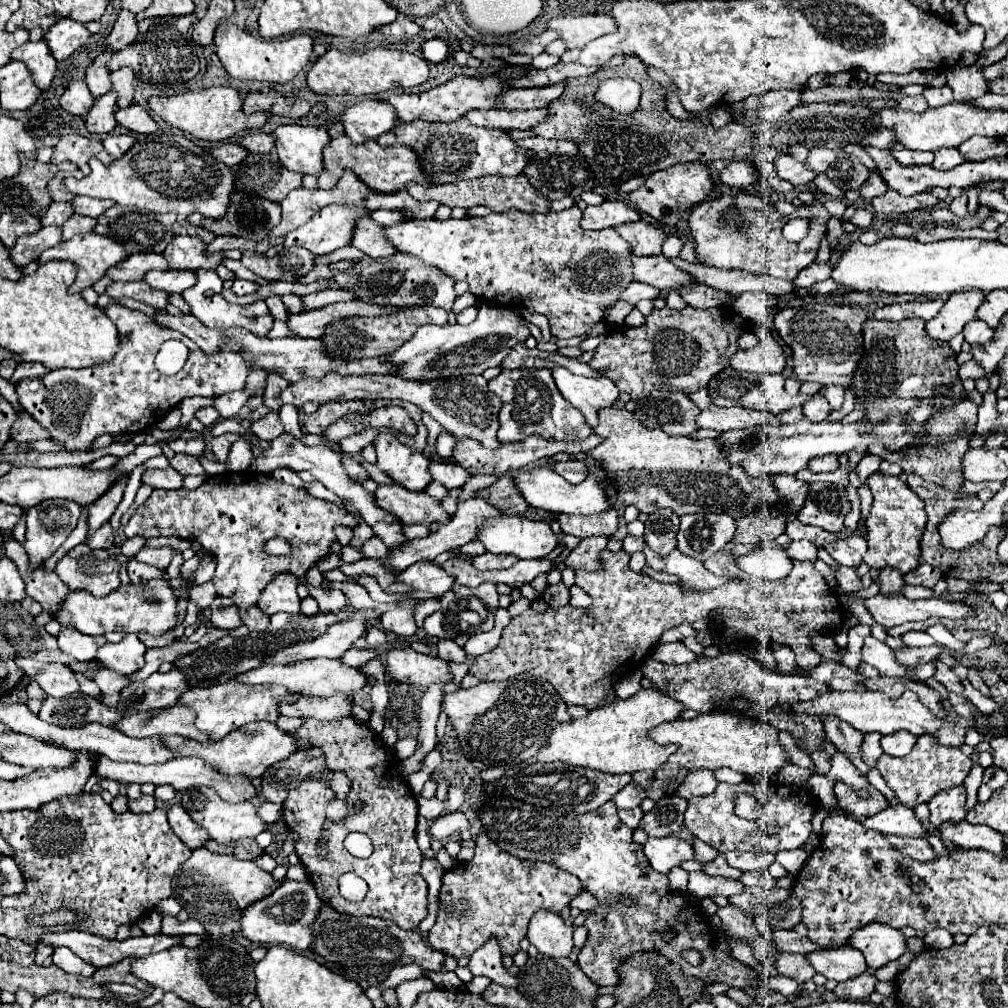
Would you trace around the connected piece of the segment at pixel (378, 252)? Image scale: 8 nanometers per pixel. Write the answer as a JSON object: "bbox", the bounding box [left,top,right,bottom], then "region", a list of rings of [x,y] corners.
{"bbox":[352,218,398,258],"region":[[[364,218],[362,222],[358,222],[354,230],[352,246],[356,246],[358,250],[362,250],[372,258],[386,258],[398,254],[398,248],[386,238],[384,228],[372,218]]]}

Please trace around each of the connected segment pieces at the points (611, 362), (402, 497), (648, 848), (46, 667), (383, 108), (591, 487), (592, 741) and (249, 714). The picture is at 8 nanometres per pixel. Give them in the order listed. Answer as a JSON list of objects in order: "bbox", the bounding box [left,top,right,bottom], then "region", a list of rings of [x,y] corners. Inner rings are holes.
[{"bbox":[590,306,748,400],"region":[[[686,306],[684,310],[654,310],[646,324],[638,328],[622,326],[622,330],[612,330],[610,336],[600,344],[594,358],[590,360],[590,366],[594,370],[606,372],[606,376],[618,386],[620,392],[630,394],[632,400],[642,400],[652,390],[680,390],[686,394],[698,392],[704,388],[718,372],[722,372],[730,364],[730,356],[734,356],[738,348],[738,338],[748,330],[748,322],[734,312],[730,306],[720,308],[708,308],[708,310],[696,310],[692,306]]]},{"bbox":[376,484,450,526],"region":[[[398,484],[392,486],[378,486],[376,502],[386,512],[396,514],[404,524],[424,524],[430,526],[432,522],[448,524],[450,514],[442,508],[438,498],[428,496],[426,492],[410,492]]]},{"bbox":[642,836,694,874],"region":[[[678,836],[648,838],[642,850],[644,850],[650,866],[660,874],[668,874],[674,866],[680,866],[682,862],[694,858],[692,844]]]},{"bbox":[16,656,80,698],"region":[[[20,656],[16,658],[16,664],[28,678],[38,682],[40,688],[52,698],[64,698],[80,690],[74,672],[64,664],[42,664]]]},{"bbox":[342,100,400,144],"region":[[[362,100],[344,112],[342,124],[352,142],[364,144],[390,132],[394,126],[400,124],[400,118],[394,106],[390,106],[388,102]]]},{"bbox":[514,466,610,514],"region":[[[544,466],[536,472],[520,472],[514,476],[518,482],[520,492],[524,494],[528,506],[550,510],[550,512],[566,512],[566,514],[598,514],[610,508],[608,496],[596,476],[588,476],[580,484],[570,484],[566,482],[560,474],[554,474],[550,466]]]},{"bbox":[526,688,686,774],"region":[[[642,688],[638,694],[634,694],[628,700],[614,700],[612,704],[606,704],[602,708],[592,710],[586,718],[574,720],[570,724],[558,724],[558,728],[552,732],[552,736],[548,738],[548,746],[544,746],[534,758],[530,758],[526,764],[532,762],[566,762],[566,764],[574,764],[574,766],[584,766],[584,768],[592,768],[592,770],[600,770],[600,772],[608,772],[608,774],[634,774],[638,770],[658,770],[658,766],[662,766],[668,756],[672,756],[678,746],[674,744],[656,744],[652,738],[648,738],[648,732],[652,728],[656,728],[662,722],[672,722],[678,720],[680,714],[686,710],[684,704],[676,702],[672,696],[664,694],[658,688]]]},{"bbox":[180,680,302,742],"region":[[[228,680],[218,686],[210,686],[210,688],[190,688],[188,692],[180,696],[180,704],[196,710],[198,730],[210,732],[210,740],[216,742],[224,738],[228,732],[242,728],[248,722],[260,722],[260,720],[276,722],[280,716],[280,704],[296,702],[300,698],[302,694],[292,694],[290,690],[282,686],[244,686],[234,680]]]}]

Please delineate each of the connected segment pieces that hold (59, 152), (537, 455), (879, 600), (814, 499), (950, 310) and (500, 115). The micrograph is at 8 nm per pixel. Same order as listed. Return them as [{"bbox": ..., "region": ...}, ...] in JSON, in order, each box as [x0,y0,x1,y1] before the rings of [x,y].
[{"bbox":[52,134,112,174],"region":[[[70,134],[70,136],[60,138],[60,142],[56,144],[54,154],[52,154],[52,164],[60,164],[60,162],[68,160],[68,162],[74,162],[84,174],[88,174],[90,172],[88,160],[92,156],[102,160],[102,164],[110,164],[112,162],[112,158],[104,150],[100,138],[84,138],[84,136]]]},{"bbox":[452,434,602,476],"region":[[[590,434],[586,440],[574,440],[574,442],[546,442],[544,438],[538,438],[536,436],[536,438],[526,438],[526,442],[518,442],[514,446],[502,444],[498,450],[486,450],[484,446],[478,446],[478,442],[474,442],[472,438],[470,440],[462,438],[462,440],[456,442],[456,450],[454,450],[454,456],[452,458],[458,464],[462,464],[466,470],[470,470],[472,476],[476,476],[476,474],[498,474],[498,476],[504,476],[512,468],[526,466],[526,464],[530,464],[534,460],[550,458],[550,456],[554,456],[558,452],[568,452],[568,454],[574,454],[574,456],[584,454],[584,452],[596,448],[600,442],[602,442],[602,438],[596,436],[596,434]]]},{"bbox":[864,594,970,626],"region":[[[878,594],[874,598],[864,600],[866,610],[872,618],[886,626],[900,626],[912,620],[932,620],[932,618],[962,618],[970,614],[970,608],[958,602],[948,602],[940,598],[930,600],[908,600],[904,596],[884,596]]]},{"bbox":[798,484,850,532],"region":[[[838,484],[812,486],[798,520],[810,526],[824,528],[828,532],[840,532],[844,528],[844,518],[850,512],[850,502],[846,488]]]},{"bbox":[926,290,984,340],"region":[[[980,290],[952,294],[938,312],[938,316],[926,322],[926,332],[938,340],[950,340],[958,332],[962,332],[962,328],[968,322],[978,318],[976,310],[982,302],[984,302],[984,294]]]},{"bbox":[466,108,548,130],"region":[[[494,108],[494,110],[470,110],[470,114],[466,114],[466,118],[476,126],[500,128],[500,130],[530,130],[536,124],[544,122],[546,116],[548,116],[546,108],[526,110],[526,112]]]}]

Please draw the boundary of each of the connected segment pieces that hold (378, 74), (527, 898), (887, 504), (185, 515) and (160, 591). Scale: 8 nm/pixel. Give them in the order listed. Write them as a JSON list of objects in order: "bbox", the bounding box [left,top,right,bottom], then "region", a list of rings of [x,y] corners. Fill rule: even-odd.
[{"bbox":[306,48,428,96],"region":[[[336,48],[328,50],[322,58],[316,60],[316,64],[310,68],[306,82],[308,88],[314,94],[326,94],[326,96],[336,96],[336,94],[354,94],[354,96],[366,96],[366,94],[376,94],[394,88],[396,84],[402,88],[414,88],[420,86],[428,80],[428,64],[424,58],[400,52],[400,50],[386,50],[386,48],[376,48],[370,50],[362,56],[354,54],[344,54]]]},{"bbox":[428,834,582,956],"region":[[[486,834],[476,838],[475,848],[476,854],[470,862],[446,870],[438,894],[440,908],[436,924],[428,932],[430,946],[448,956],[470,956],[490,938],[498,940],[504,956],[514,956],[536,912],[548,910],[560,914],[560,910],[582,892],[582,884],[576,876],[554,864],[520,860],[496,846]]]},{"bbox":[864,472,928,574],"region":[[[876,472],[868,478],[868,486],[874,494],[874,502],[866,520],[868,550],[864,554],[864,562],[876,570],[890,566],[900,570],[900,574],[908,574],[910,570],[920,566],[920,540],[928,520],[924,502],[898,476],[884,476]]]},{"bbox":[124,470,360,610],"region":[[[248,470],[246,474],[224,472],[220,476],[208,476],[206,482],[196,490],[184,490],[184,488],[178,488],[172,492],[154,490],[150,498],[142,506],[138,506],[136,514],[124,526],[124,534],[126,538],[176,536],[182,540],[198,542],[216,560],[216,572],[212,578],[216,592],[220,596],[230,598],[238,608],[248,610],[250,606],[256,606],[258,596],[262,594],[270,578],[274,578],[274,574],[292,572],[302,578],[312,564],[316,564],[320,558],[324,558],[330,552],[330,544],[336,540],[336,534],[334,534],[336,526],[346,526],[354,530],[358,524],[360,520],[354,514],[350,514],[346,508],[338,508],[332,502],[314,498],[308,492],[304,492],[304,488],[282,484],[268,474],[258,474],[258,472]],[[276,536],[282,536],[288,540],[288,544],[292,546],[292,554],[272,556],[264,552],[264,544]]]},{"bbox":[56,580,178,636],"region":[[[150,580],[146,584],[126,584],[120,586],[114,594],[108,594],[104,598],[94,598],[86,592],[72,592],[60,612],[56,614],[56,620],[62,626],[74,626],[82,634],[90,636],[102,636],[106,632],[148,632],[152,636],[166,634],[178,626],[178,608],[176,608],[178,596],[168,586],[168,580]]]}]

